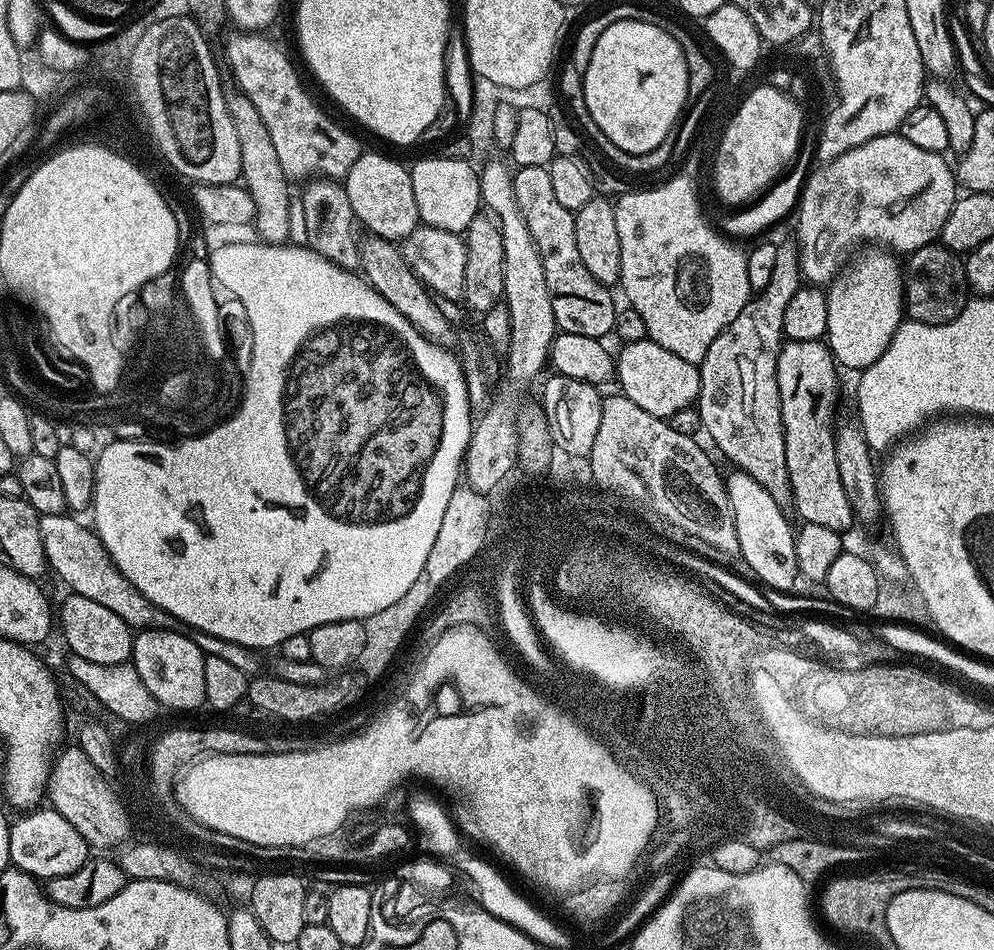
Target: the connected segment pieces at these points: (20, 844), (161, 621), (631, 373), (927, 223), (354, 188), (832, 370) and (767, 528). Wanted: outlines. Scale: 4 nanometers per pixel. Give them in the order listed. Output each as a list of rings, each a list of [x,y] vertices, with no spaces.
[[[51,806],[24,814],[20,821],[13,823],[8,830],[10,838],[9,861],[23,872],[47,882],[62,874],[74,874],[90,858],[90,847],[78,830],[74,828]]]
[[[65,513],[41,517],[40,532],[43,534],[43,546],[51,571],[56,571],[75,595],[101,603],[134,630],[152,627],[175,629],[178,622],[174,617],[146,598],[117,568],[95,531],[91,527],[86,528],[77,520],[77,517]]]
[[[647,338],[625,343],[620,356],[615,357],[616,375],[620,380],[619,391],[634,406],[642,406],[646,414],[654,414],[667,418],[679,411],[691,409],[700,398],[700,370],[699,367],[686,358],[678,358],[678,354],[670,354],[670,350],[662,350],[653,340]]]
[[[889,134],[870,138],[862,146],[854,146],[854,150],[846,150],[846,154],[838,154],[838,158],[821,163],[820,169],[809,171],[798,201],[798,244],[803,279],[812,286],[831,284],[838,268],[838,264],[832,261],[832,255],[842,251],[851,240],[882,240],[886,243],[883,245],[894,250],[898,248],[905,254],[933,243],[943,230],[946,218],[950,218],[950,210],[958,199],[957,173],[944,159],[939,152],[922,150],[922,146],[910,142],[907,136]]]
[[[361,151],[358,162],[350,166],[342,183],[357,221],[361,225],[365,224],[364,228],[369,233],[391,242],[403,242],[420,224],[420,215],[413,198],[411,173],[398,161],[380,152]]]
[[[820,340],[781,343],[776,356],[776,377],[782,410],[782,426],[786,438],[786,470],[790,470],[790,486],[794,512],[805,524],[826,526],[841,534],[853,527],[852,507],[842,490],[842,474],[838,474],[836,457],[836,399],[840,396],[838,365],[827,343]]]
[[[736,470],[726,480],[730,506],[734,510],[734,520],[738,530],[739,559],[748,563],[748,568],[757,576],[765,589],[791,593],[800,576],[796,557],[797,533],[788,526],[785,509],[780,508],[770,494],[750,474]]]

